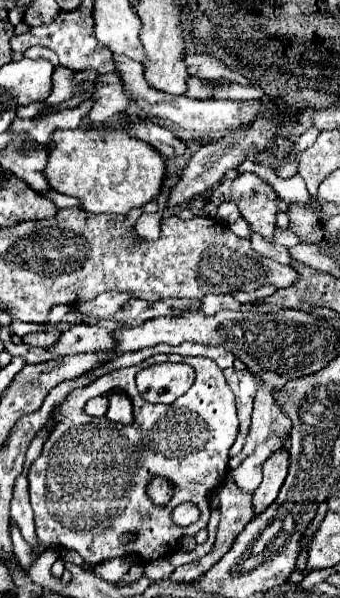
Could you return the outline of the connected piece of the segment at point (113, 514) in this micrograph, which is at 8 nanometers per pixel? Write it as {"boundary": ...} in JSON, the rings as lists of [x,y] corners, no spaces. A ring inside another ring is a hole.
{"boundary":[[[153,355],[149,359],[145,359],[141,365],[135,367],[127,367],[127,369],[119,369],[113,373],[103,375],[101,379],[97,379],[95,383],[91,383],[89,387],[78,388],[71,391],[63,403],[59,403],[59,407],[55,407],[53,411],[53,419],[55,419],[55,427],[47,439],[47,443],[43,445],[41,455],[31,463],[29,471],[27,471],[27,479],[29,479],[29,495],[31,495],[31,507],[35,513],[35,531],[37,537],[41,541],[41,545],[47,549],[49,545],[61,545],[65,549],[73,549],[77,551],[85,563],[89,565],[97,565],[103,563],[107,559],[113,557],[125,557],[125,555],[135,555],[139,557],[139,561],[153,561],[159,557],[169,557],[177,551],[179,547],[179,539],[185,535],[195,537],[201,529],[207,527],[209,521],[209,497],[213,493],[213,489],[217,485],[221,485],[221,481],[227,475],[227,461],[229,461],[229,447],[235,441],[237,435],[237,427],[239,427],[239,419],[237,419],[237,411],[235,411],[235,395],[231,393],[231,389],[225,383],[223,371],[217,367],[217,363],[213,359],[207,357],[181,357],[181,355]],[[163,361],[179,361],[179,363],[187,363],[195,369],[195,383],[191,385],[191,389],[181,395],[175,403],[171,405],[153,405],[147,403],[135,385],[135,375],[155,363],[163,363]],[[109,391],[121,391],[125,395],[131,397],[131,401],[135,403],[135,421],[133,425],[119,425],[119,423],[111,423],[105,417],[91,417],[83,411],[85,403],[94,397],[107,395]],[[175,449],[185,449],[187,455],[171,455],[171,451]],[[153,475],[163,475],[167,477],[173,485],[175,485],[175,493],[173,499],[167,503],[165,509],[157,509],[147,493],[145,487],[149,483],[149,479]],[[63,495],[73,495],[73,497],[85,497],[83,505],[59,505],[57,501]],[[191,501],[199,507],[201,515],[199,521],[195,521],[193,525],[187,527],[179,527],[173,523],[171,513],[177,505]],[[133,531],[135,539],[129,545],[121,543],[121,535]]]}

